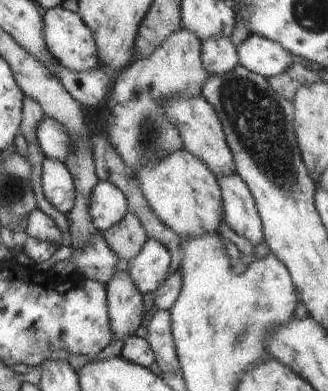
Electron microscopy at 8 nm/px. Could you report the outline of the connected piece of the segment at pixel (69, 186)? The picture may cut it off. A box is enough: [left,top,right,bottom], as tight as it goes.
[41,158,75,216]

